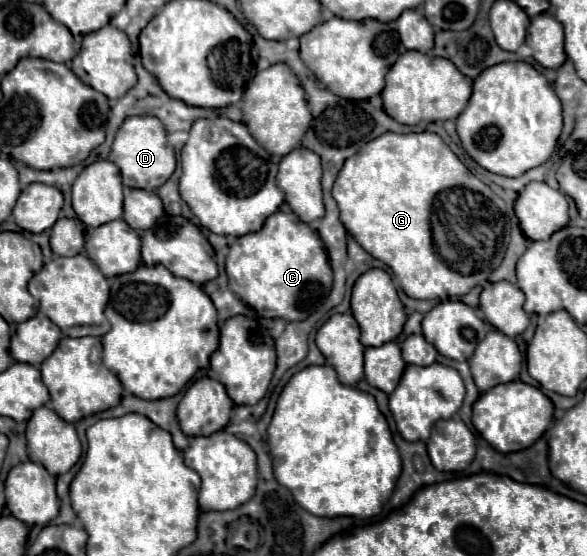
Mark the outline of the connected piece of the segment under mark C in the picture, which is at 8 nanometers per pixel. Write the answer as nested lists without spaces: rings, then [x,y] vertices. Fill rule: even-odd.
[[[276,212],[252,234],[240,236],[226,256],[230,290],[262,318],[306,320],[330,294],[332,268],[320,236],[296,214]]]

